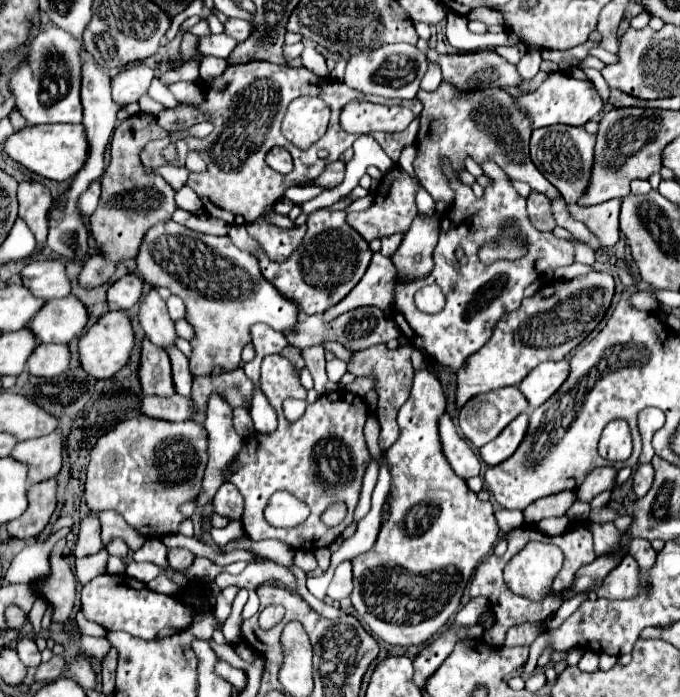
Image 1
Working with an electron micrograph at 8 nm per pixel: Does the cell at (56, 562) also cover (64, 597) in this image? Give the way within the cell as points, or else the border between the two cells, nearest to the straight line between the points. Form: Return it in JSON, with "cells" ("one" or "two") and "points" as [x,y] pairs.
{"cells":"one","points":[[67,580]]}

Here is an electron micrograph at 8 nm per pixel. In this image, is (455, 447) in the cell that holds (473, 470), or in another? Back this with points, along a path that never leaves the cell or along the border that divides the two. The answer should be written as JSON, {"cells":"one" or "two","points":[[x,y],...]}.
{"cells":"one","points":[[465,458]]}

